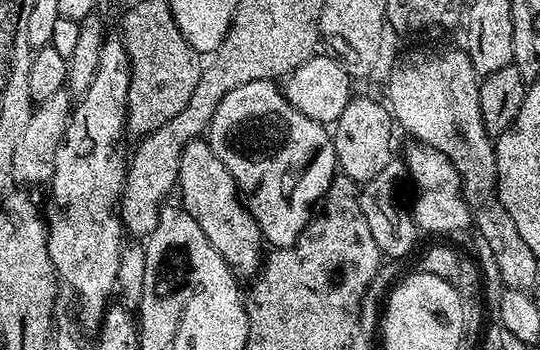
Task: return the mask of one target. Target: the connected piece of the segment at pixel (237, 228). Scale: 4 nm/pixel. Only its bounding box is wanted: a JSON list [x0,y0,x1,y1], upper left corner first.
[176,139,264,279]

